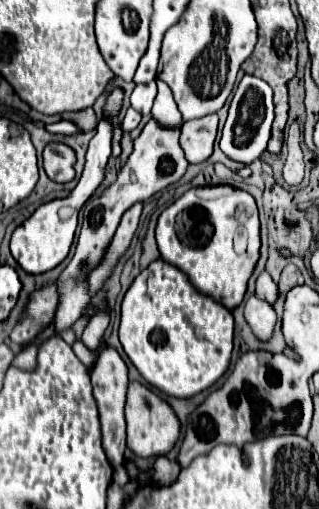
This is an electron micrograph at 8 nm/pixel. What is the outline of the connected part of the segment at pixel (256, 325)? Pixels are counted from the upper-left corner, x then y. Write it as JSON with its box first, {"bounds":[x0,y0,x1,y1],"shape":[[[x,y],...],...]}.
{"bounds":[245,294,277,342],"shape":[[[255,294],[245,302],[245,320],[259,340],[263,340],[263,342],[271,340],[273,328],[277,322],[275,310],[267,302],[255,298]]]}

